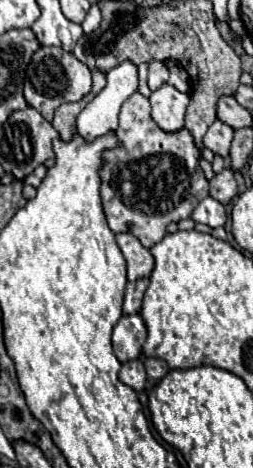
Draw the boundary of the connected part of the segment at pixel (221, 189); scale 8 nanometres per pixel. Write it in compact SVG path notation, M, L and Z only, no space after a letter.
M223 169L223 173L215 175L211 181L211 197L221 203L229 203L237 195L237 181L231 169Z

